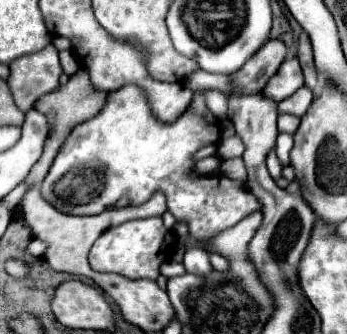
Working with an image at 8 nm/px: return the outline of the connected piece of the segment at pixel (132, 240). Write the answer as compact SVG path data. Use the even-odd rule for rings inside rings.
M140 219L108 229L96 239L90 251L90 267L100 273L118 273L128 279L156 279L160 265L173 253L176 236L166 235L162 219ZM115 230L115 232L113 232Z

